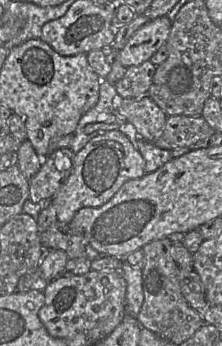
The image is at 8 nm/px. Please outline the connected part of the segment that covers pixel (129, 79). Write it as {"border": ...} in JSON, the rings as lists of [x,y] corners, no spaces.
{"border":[[[149,60],[140,65],[126,67],[124,77],[115,85],[118,99],[140,98],[148,95],[156,66]]]}

